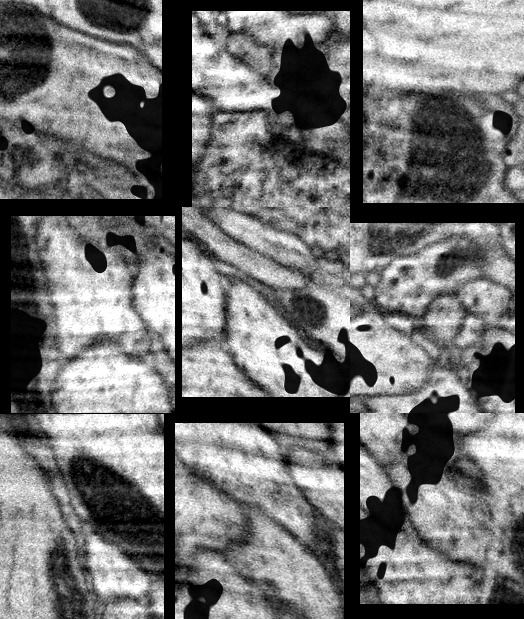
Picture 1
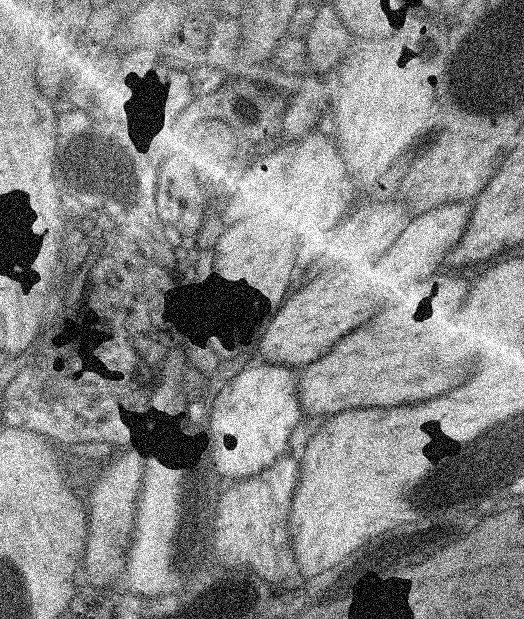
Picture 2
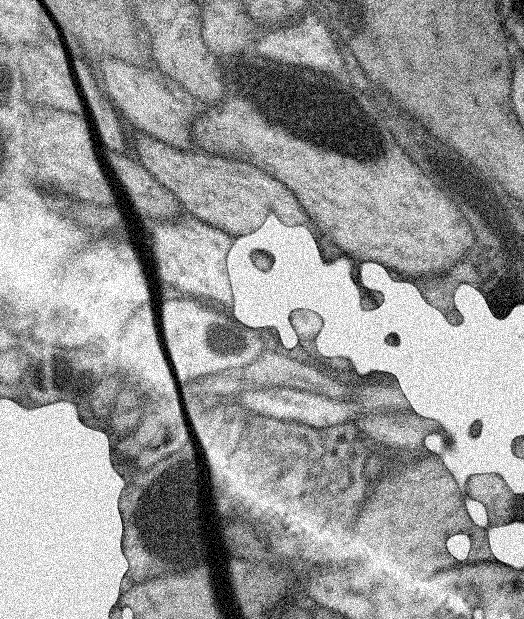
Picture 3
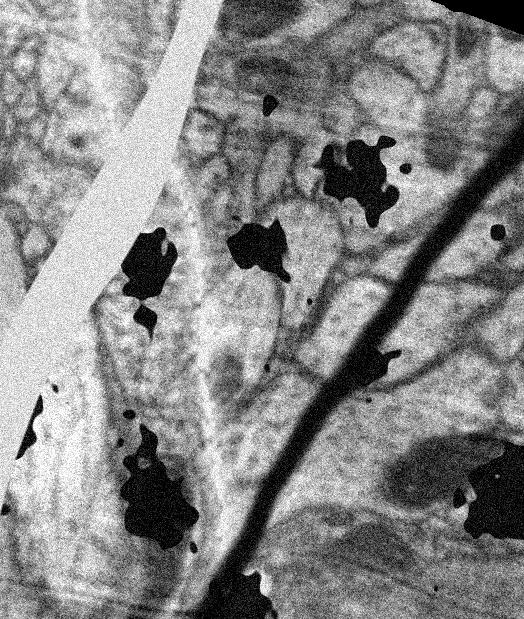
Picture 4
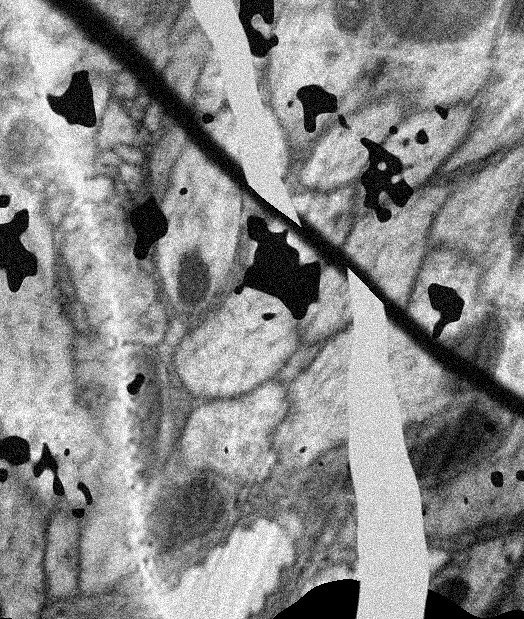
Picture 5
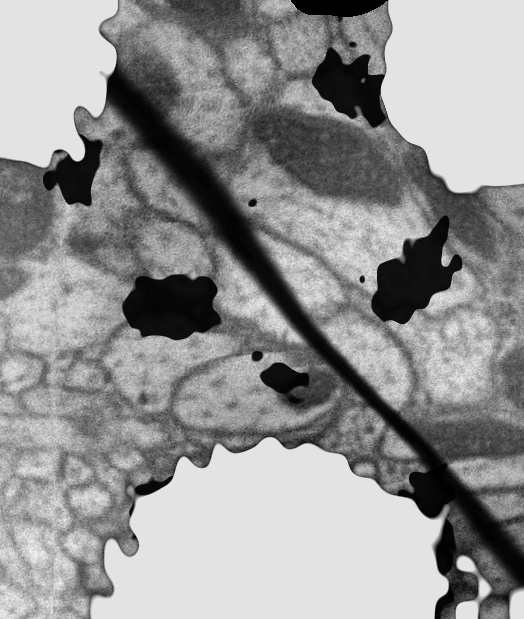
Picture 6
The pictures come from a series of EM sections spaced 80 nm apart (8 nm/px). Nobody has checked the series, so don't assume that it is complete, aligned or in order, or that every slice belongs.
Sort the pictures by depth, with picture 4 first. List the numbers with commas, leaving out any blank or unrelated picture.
4, 5, 6, 2, 3, 1

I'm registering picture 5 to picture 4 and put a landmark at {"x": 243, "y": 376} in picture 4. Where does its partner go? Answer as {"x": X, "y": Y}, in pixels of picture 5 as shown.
{"x": 210, "y": 283}

